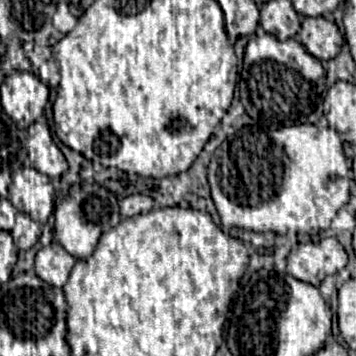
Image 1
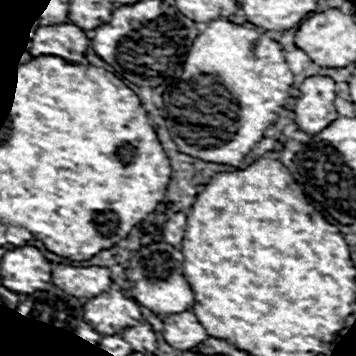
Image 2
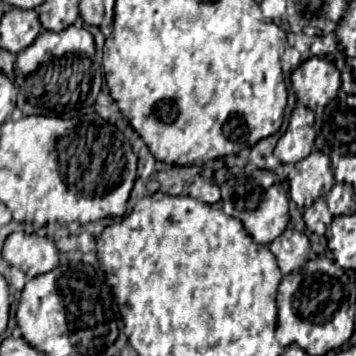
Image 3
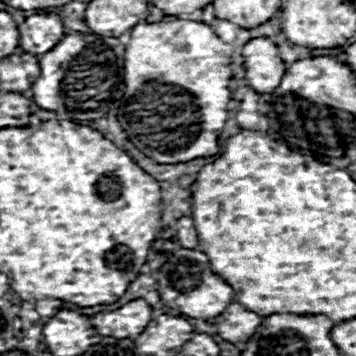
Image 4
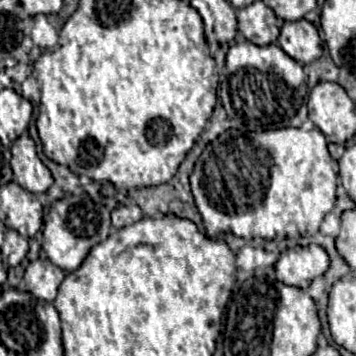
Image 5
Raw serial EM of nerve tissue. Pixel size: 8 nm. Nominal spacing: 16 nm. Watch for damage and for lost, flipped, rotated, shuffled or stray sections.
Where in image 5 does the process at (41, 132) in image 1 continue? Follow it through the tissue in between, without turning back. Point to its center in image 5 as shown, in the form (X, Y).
(29, 171)

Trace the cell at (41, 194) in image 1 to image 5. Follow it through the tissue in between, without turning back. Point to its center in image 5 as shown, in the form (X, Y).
(23, 211)

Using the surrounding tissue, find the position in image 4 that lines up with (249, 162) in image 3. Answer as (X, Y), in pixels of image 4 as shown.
(154, 274)

